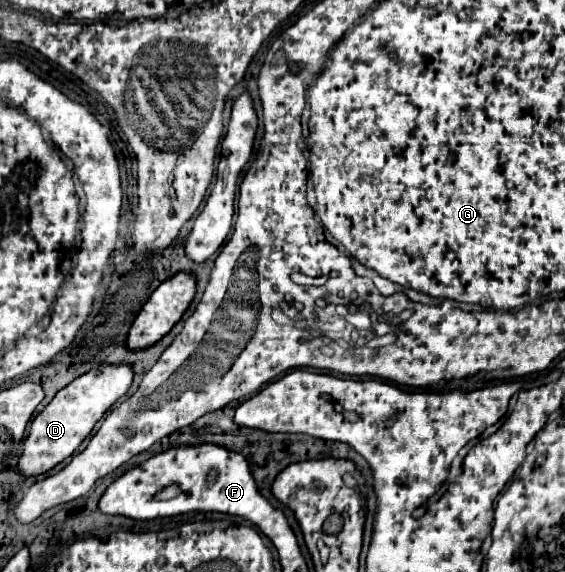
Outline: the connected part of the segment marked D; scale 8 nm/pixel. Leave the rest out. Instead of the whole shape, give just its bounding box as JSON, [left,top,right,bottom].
[18,364,134,476]

